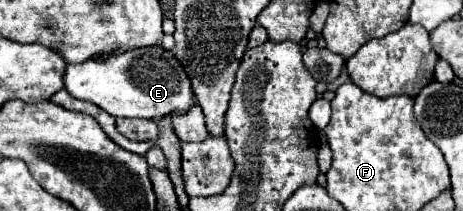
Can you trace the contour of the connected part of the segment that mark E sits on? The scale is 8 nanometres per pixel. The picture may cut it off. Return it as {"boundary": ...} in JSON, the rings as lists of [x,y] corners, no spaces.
{"boundary":[[[161,45],[119,53],[107,57],[105,61],[89,59],[87,63],[69,65],[65,73],[65,89],[77,99],[99,105],[113,117],[163,119],[173,113],[183,115],[195,105],[191,81],[183,65],[171,51],[165,51]]]}

